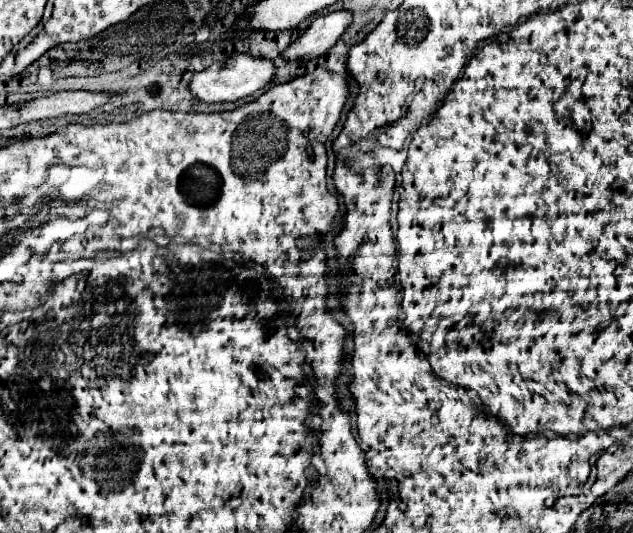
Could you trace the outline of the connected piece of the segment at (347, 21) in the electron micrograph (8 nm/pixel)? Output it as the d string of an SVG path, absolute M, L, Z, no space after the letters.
M337 10L327 16L315 18L313 24L303 32L303 36L283 52L283 58L311 60L311 58L323 56L329 48L337 44L337 40L351 26L351 22L353 22L351 10Z

